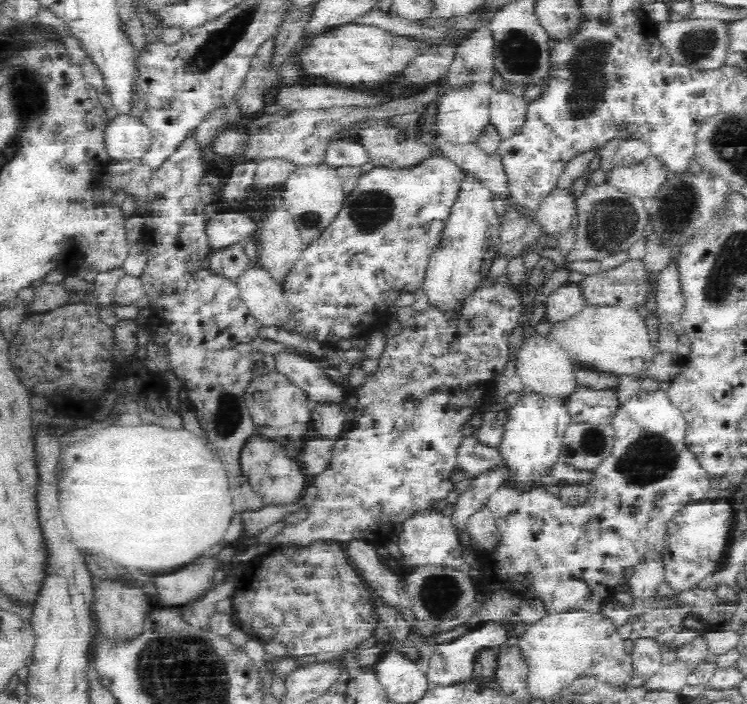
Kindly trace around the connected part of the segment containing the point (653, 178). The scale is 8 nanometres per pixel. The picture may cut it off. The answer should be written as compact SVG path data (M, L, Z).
M649 154L640 164L620 165L616 162L608 172L601 174L601 177L604 182L632 196L645 199L664 182L668 173L664 164Z

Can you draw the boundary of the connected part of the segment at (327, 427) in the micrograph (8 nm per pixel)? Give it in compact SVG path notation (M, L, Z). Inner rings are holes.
M335 404L326 406L312 405L314 412L312 412L312 430L314 437L324 438L328 440L338 440L342 436L342 432L346 431L346 426L342 424L349 424L350 414L348 410L340 410L342 406ZM348 416L348 418L344 418Z

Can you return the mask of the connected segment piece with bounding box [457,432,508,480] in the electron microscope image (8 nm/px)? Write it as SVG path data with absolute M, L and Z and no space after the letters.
M472 432L466 435L458 448L457 466L462 477L472 480L486 472L508 470L500 451L480 443Z

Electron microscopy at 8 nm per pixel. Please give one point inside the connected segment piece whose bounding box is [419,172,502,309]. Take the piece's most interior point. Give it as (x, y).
(470, 241)

